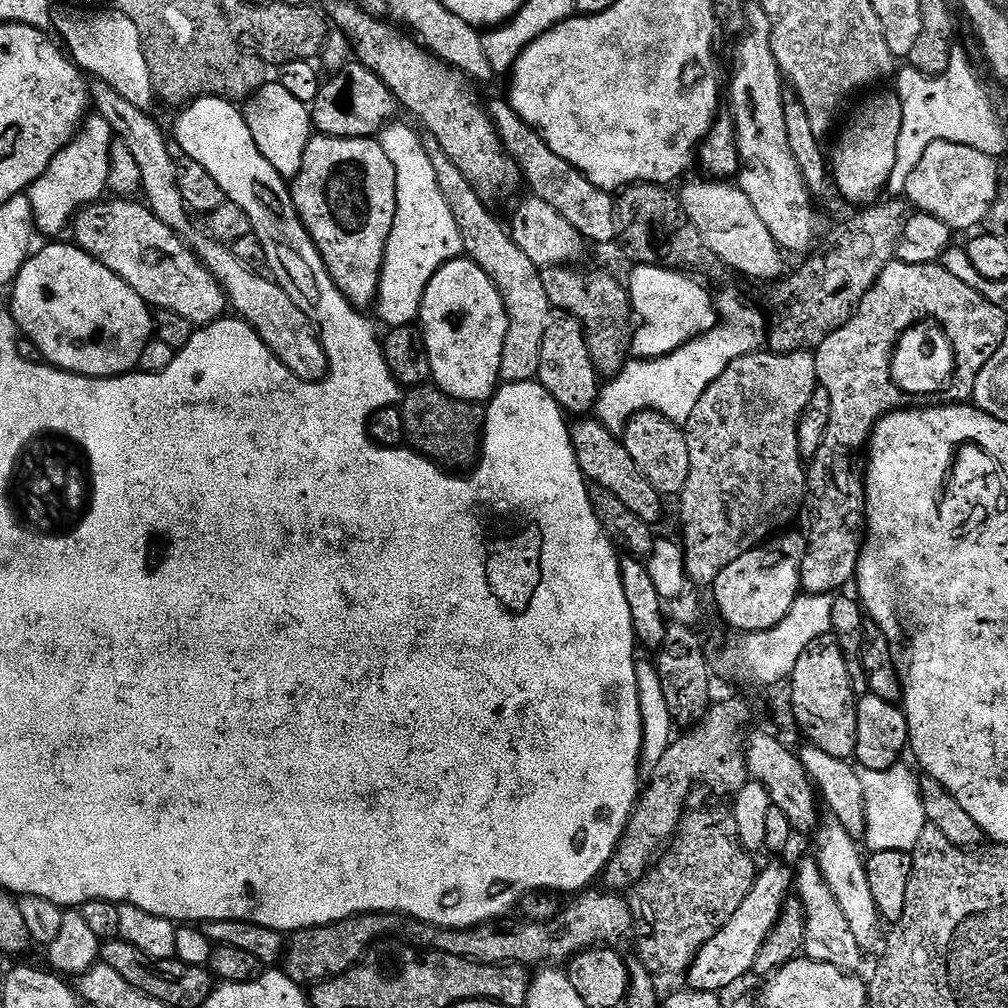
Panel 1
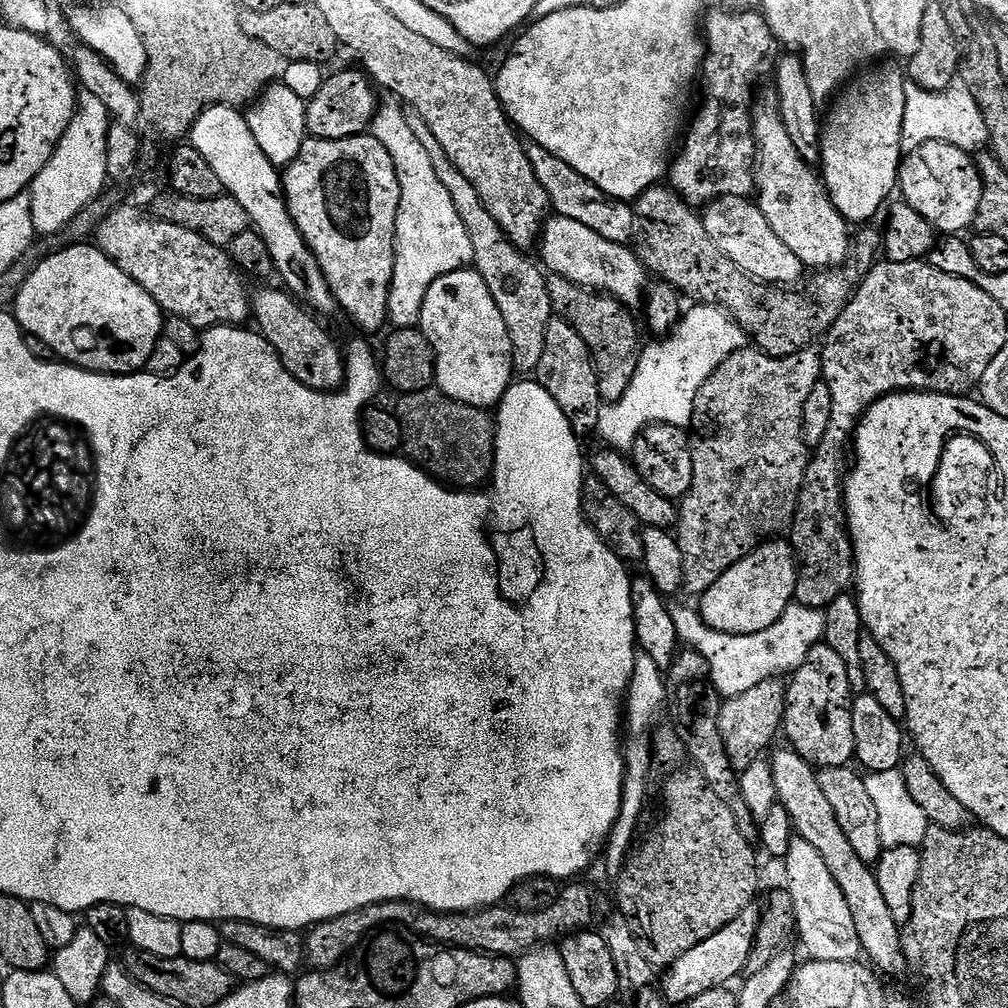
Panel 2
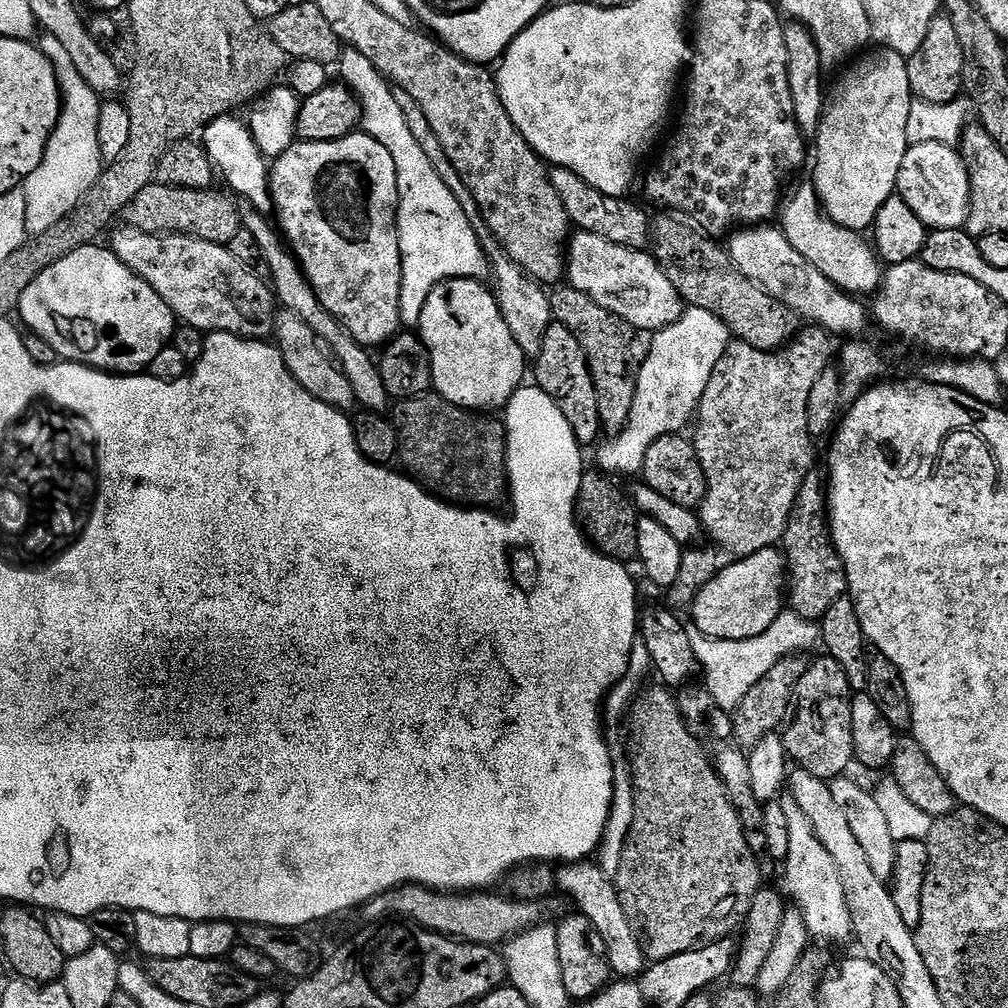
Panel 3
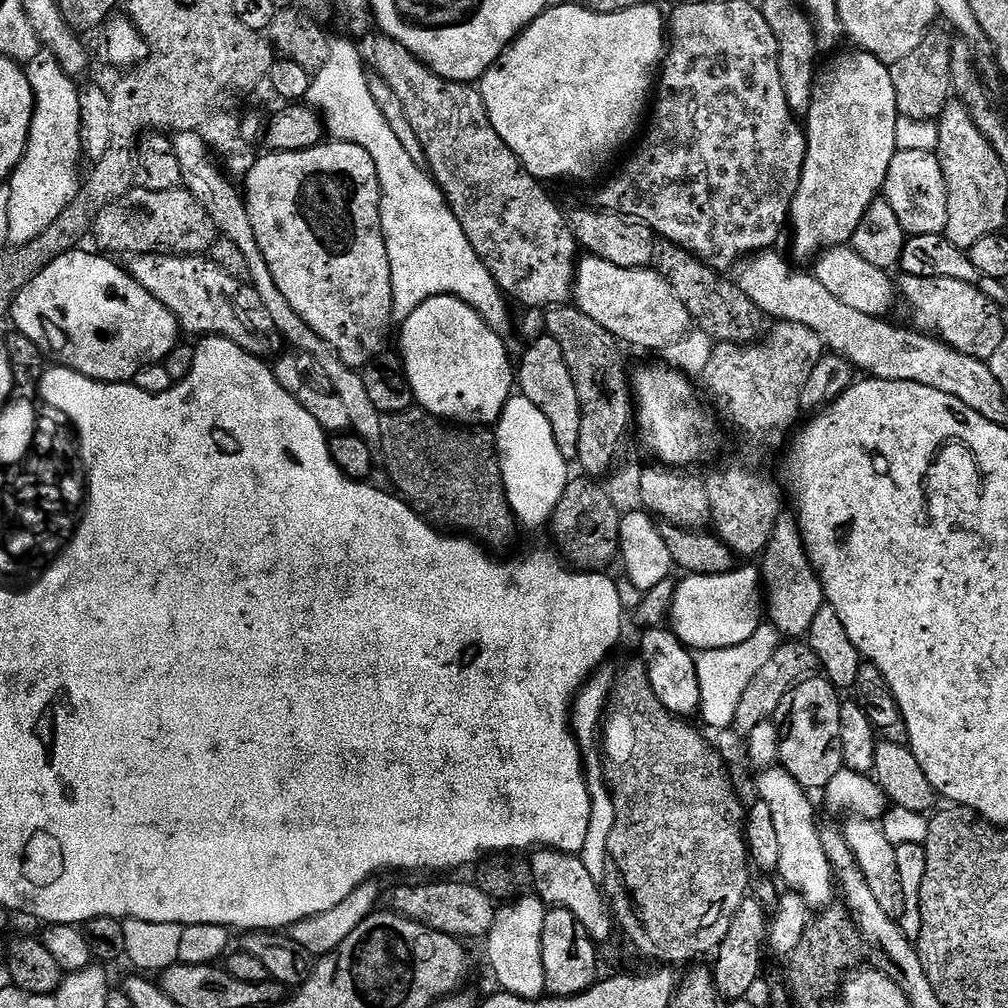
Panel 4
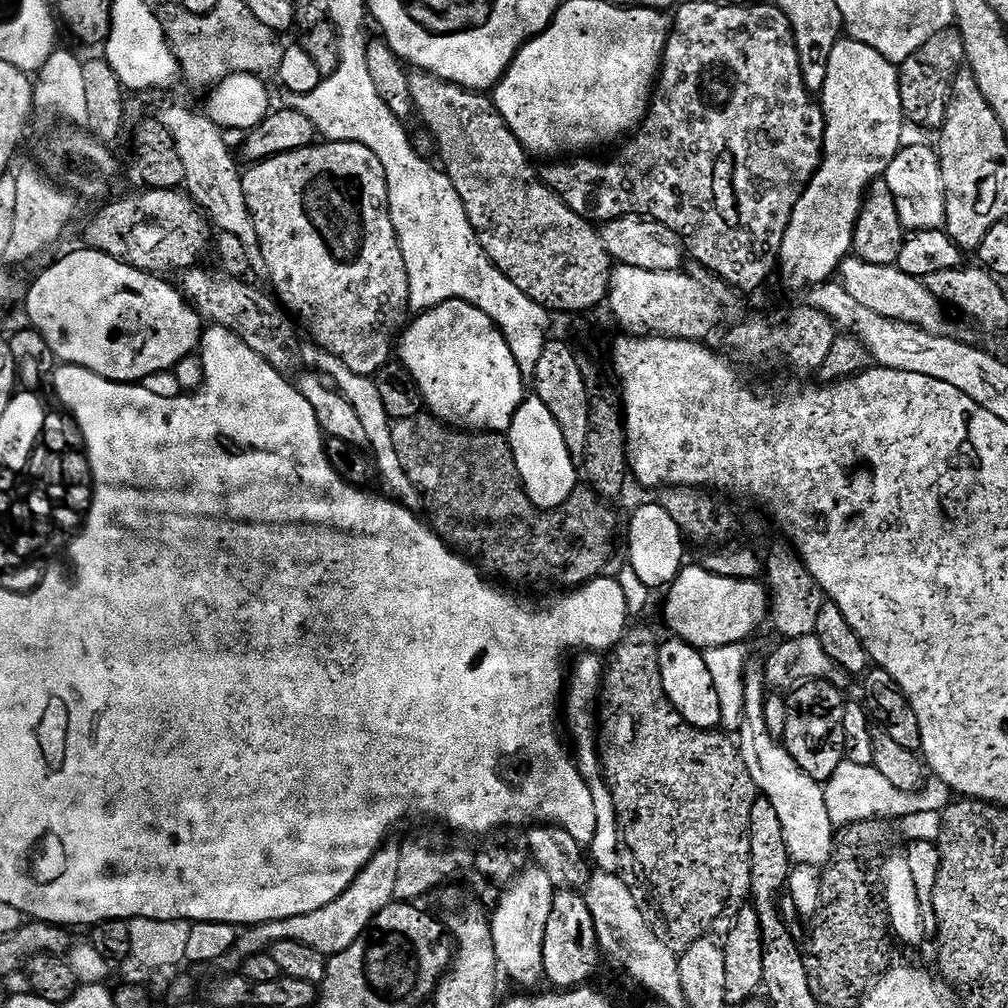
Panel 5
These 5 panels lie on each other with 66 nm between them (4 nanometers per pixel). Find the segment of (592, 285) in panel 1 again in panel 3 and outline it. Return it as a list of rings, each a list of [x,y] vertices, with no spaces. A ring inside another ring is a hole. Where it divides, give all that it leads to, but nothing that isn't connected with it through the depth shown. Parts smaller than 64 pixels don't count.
[[[556,286],[551,289],[552,319],[557,324],[564,324],[578,338],[584,347],[588,365],[592,371],[596,393],[598,394],[598,408],[600,423],[605,433],[619,433],[628,422],[628,415],[632,413],[632,406],[636,402],[636,375],[648,357],[650,347],[647,339],[641,338],[636,329],[632,328],[620,316],[615,316],[609,308],[598,306],[587,291],[571,286]]]

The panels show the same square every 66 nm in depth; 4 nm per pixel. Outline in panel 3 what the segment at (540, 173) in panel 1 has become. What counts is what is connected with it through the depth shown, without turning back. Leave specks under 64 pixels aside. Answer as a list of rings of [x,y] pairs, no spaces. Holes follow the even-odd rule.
[[[553,167],[549,171],[551,184],[562,198],[567,217],[589,235],[603,238],[610,244],[622,245],[629,251],[643,251],[652,238],[652,222],[647,214],[630,200],[620,201],[617,197],[606,197],[590,186],[584,179],[565,168]]]

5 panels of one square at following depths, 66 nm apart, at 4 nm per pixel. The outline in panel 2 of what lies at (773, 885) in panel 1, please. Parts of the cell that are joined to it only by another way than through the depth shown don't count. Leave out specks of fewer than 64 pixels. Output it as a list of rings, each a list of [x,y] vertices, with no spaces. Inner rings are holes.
[[[754,902],[750,906],[746,906],[746,910],[742,910],[742,914],[738,914],[738,918],[734,918],[734,922],[730,922],[722,930],[718,930],[718,934],[710,934],[710,938],[706,938],[706,942],[694,946],[694,950],[686,950],[686,954],[682,954],[682,958],[675,960],[670,966],[672,977],[668,980],[668,988],[666,987],[667,999],[675,1002],[684,996],[683,1000],[689,1002],[708,990],[714,990],[715,987],[731,985],[733,983],[731,980],[735,976],[743,977],[748,967],[750,952],[754,950],[754,940],[758,934],[761,911],[759,903]]]

